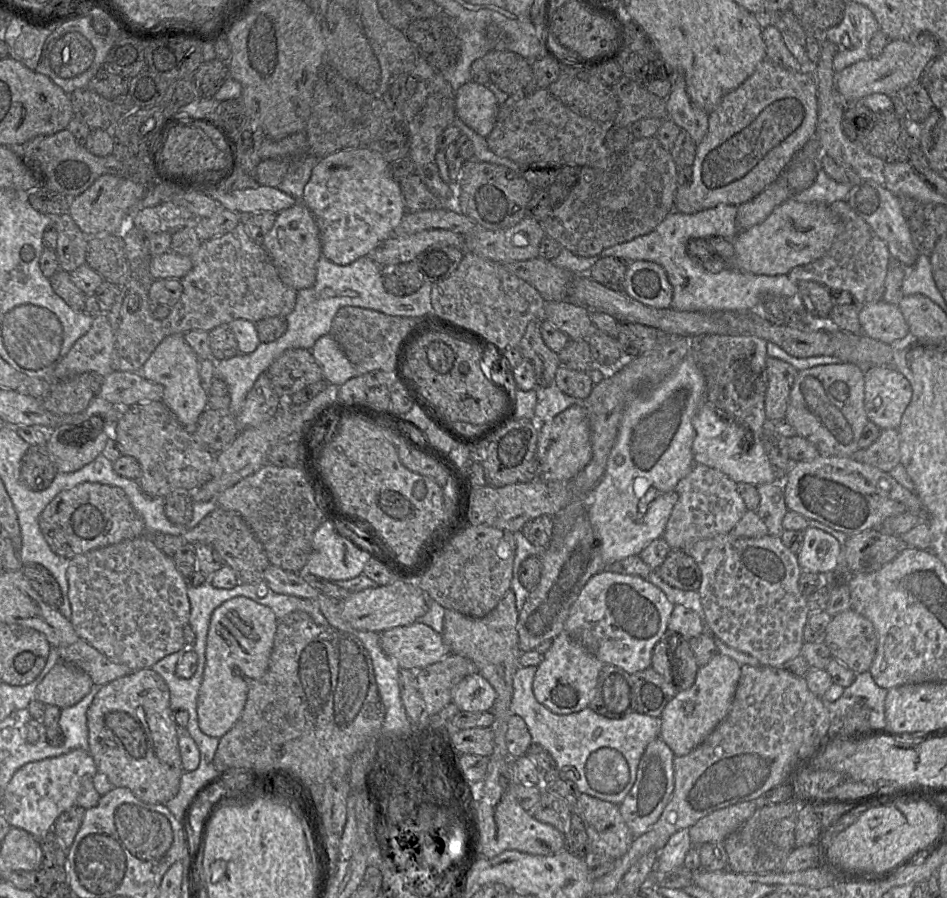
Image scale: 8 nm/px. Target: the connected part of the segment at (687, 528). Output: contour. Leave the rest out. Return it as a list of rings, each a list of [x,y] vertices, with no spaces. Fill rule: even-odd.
[[[695,464],[677,486],[678,500],[667,521],[662,539],[672,550],[683,550],[696,542],[728,534],[747,508],[737,491],[737,484],[721,471]]]

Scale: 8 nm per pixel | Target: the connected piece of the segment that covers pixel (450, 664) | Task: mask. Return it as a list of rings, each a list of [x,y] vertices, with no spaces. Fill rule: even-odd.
[[[450,653],[442,660],[415,672],[427,716],[430,717],[452,702],[455,685],[466,676],[476,673],[477,669],[470,659]]]

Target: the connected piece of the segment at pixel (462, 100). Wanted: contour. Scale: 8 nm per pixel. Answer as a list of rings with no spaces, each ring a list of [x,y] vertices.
[[[468,81],[455,92],[455,114],[467,126],[487,137],[496,122],[499,103],[485,85]]]

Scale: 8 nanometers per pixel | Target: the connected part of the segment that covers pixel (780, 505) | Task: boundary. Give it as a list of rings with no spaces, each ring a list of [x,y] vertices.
[[[775,481],[772,483],[756,486],[760,501],[756,510],[768,529],[769,536],[781,536],[784,531],[782,520],[788,511],[783,492],[783,482]]]

